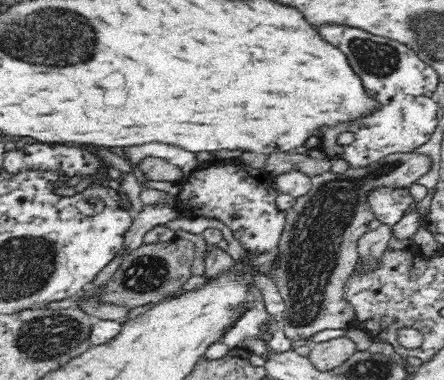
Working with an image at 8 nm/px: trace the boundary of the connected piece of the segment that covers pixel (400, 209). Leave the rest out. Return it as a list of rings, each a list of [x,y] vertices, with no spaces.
[[[407,188],[378,189],[370,195],[370,205],[376,219],[392,227],[413,205],[414,199]]]

